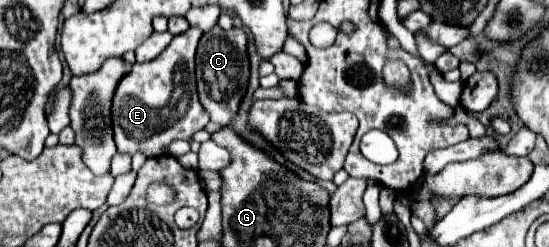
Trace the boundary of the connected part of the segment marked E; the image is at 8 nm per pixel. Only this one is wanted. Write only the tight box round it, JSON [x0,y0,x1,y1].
[113,27,209,159]

